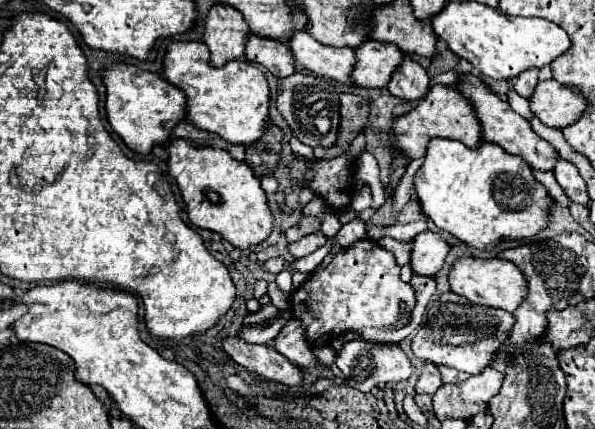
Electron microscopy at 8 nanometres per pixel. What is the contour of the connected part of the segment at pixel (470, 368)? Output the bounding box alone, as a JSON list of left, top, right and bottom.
[411,292,515,374]

